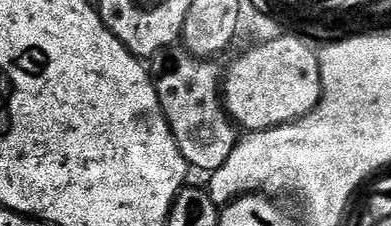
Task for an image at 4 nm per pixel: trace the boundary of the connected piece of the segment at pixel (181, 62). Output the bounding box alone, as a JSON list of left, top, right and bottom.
[149,50,241,174]

